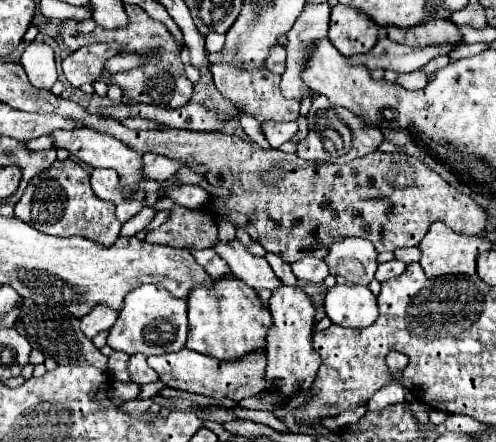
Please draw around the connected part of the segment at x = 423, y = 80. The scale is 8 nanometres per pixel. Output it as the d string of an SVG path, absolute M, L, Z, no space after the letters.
M421 70L407 72L407 74L395 74L395 72L385 72L385 82L397 84L405 90L421 90L427 84L427 76Z

